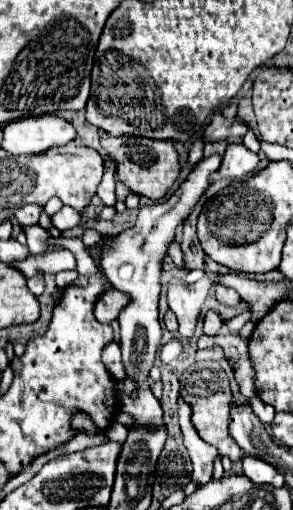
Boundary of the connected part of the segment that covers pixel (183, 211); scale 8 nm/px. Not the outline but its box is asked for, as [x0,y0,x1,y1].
[96,155,222,393]

